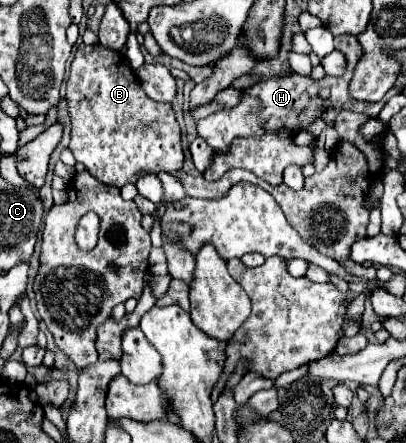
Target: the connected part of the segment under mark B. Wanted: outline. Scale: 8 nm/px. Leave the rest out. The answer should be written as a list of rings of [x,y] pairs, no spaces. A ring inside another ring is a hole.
[[[79,45],[75,59],[71,63],[71,75],[67,81],[67,101],[69,115],[73,123],[69,149],[79,163],[87,167],[87,171],[105,185],[123,187],[127,183],[137,183],[137,179],[153,173],[173,173],[183,167],[183,151],[181,151],[181,131],[175,121],[175,113],[167,103],[155,103],[147,99],[139,79],[133,75],[127,57],[119,51],[105,49],[101,45]]]

